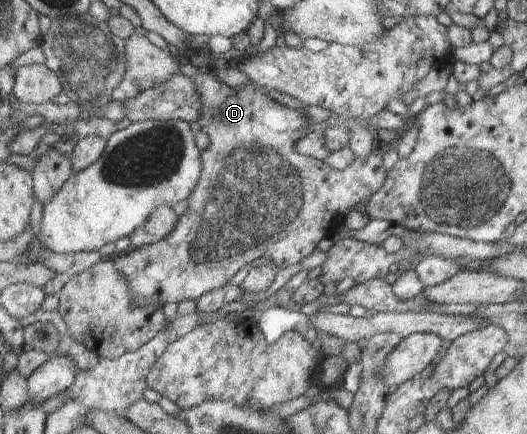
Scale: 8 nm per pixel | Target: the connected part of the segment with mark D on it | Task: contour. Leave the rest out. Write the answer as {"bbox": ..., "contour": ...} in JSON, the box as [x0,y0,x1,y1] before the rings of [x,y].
{"bbox":[113,71,389,307],"contour":[[[201,71],[191,77],[197,87],[202,102],[198,123],[202,132],[205,132],[210,139],[208,148],[201,155],[203,170],[199,184],[188,198],[186,211],[179,217],[175,228],[168,237],[165,237],[163,241],[151,243],[141,248],[130,248],[113,258],[117,268],[126,276],[128,285],[130,286],[132,302],[137,305],[140,304],[141,307],[157,304],[163,307],[164,304],[178,304],[179,302],[183,302],[183,300],[199,300],[204,294],[227,286],[228,282],[231,282],[231,278],[245,264],[251,264],[251,262],[255,262],[261,256],[271,259],[278,269],[286,269],[296,265],[298,262],[301,262],[301,259],[311,256],[317,250],[315,248],[317,248],[317,244],[323,238],[333,237],[335,232],[337,232],[337,228],[345,222],[345,214],[351,208],[355,209],[355,206],[359,206],[361,202],[368,201],[375,193],[379,193],[388,176],[389,170],[383,165],[383,149],[380,144],[375,143],[370,154],[364,159],[361,157],[355,158],[353,163],[341,170],[332,168],[323,159],[306,156],[295,150],[295,142],[299,138],[307,136],[307,133],[310,132],[309,124],[314,123],[304,112],[289,108],[289,106],[277,102],[277,100],[269,97],[263,89],[260,89],[260,87],[253,83],[232,87]]]}

